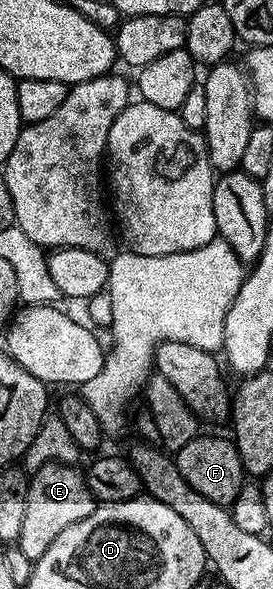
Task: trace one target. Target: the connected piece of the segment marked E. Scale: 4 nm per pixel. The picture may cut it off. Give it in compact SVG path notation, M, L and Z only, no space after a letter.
M48 462L39 470L33 471L28 488L28 505L24 511L24 521L20 527L17 546L24 556L28 556L31 564L37 562L44 552L48 552L52 540L68 528L68 524L76 524L76 520L84 520L84 516L92 516L96 500L86 486L86 475L74 464L64 462Z

